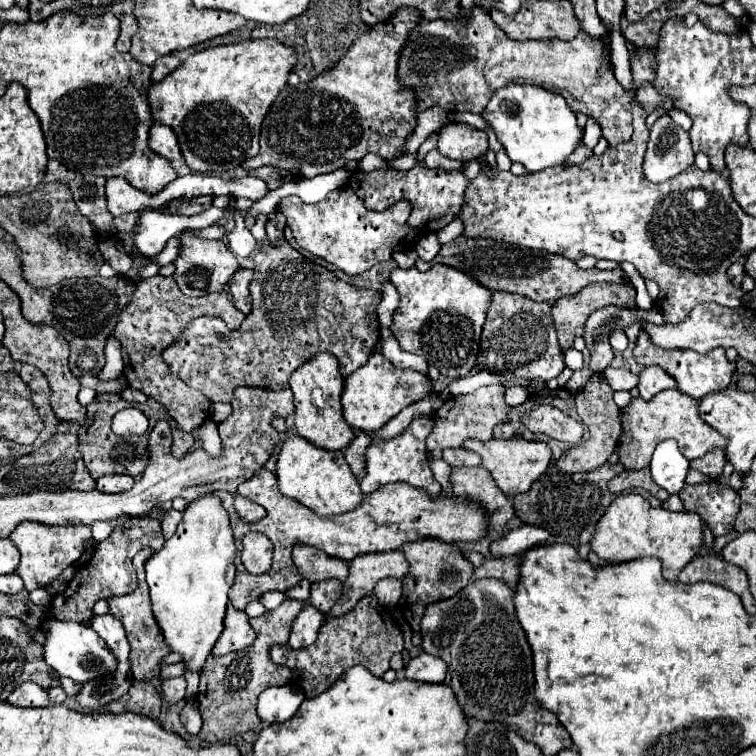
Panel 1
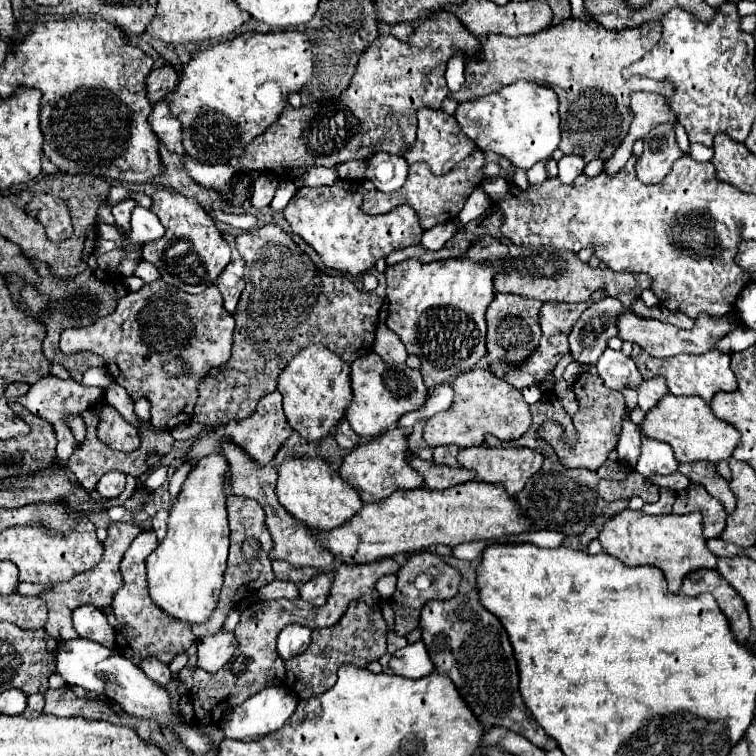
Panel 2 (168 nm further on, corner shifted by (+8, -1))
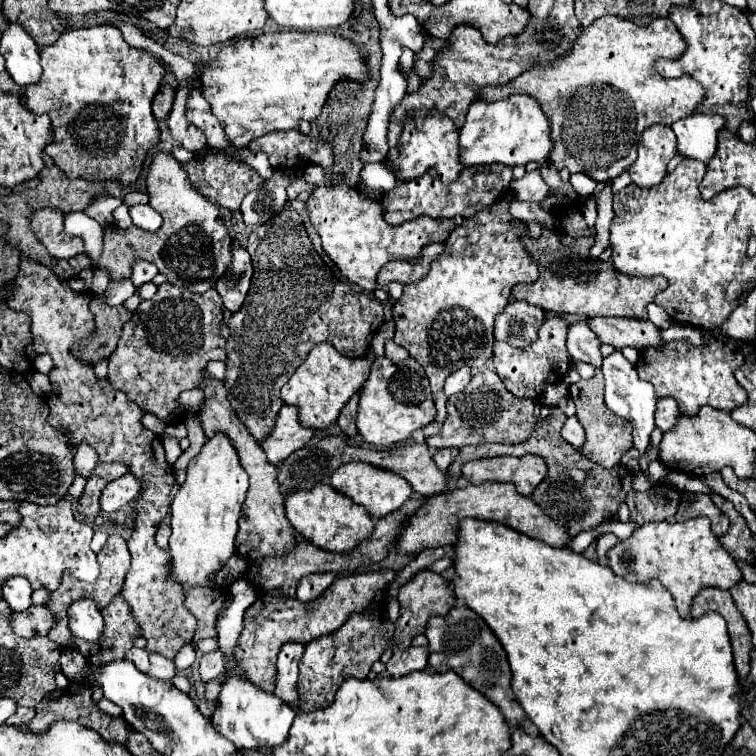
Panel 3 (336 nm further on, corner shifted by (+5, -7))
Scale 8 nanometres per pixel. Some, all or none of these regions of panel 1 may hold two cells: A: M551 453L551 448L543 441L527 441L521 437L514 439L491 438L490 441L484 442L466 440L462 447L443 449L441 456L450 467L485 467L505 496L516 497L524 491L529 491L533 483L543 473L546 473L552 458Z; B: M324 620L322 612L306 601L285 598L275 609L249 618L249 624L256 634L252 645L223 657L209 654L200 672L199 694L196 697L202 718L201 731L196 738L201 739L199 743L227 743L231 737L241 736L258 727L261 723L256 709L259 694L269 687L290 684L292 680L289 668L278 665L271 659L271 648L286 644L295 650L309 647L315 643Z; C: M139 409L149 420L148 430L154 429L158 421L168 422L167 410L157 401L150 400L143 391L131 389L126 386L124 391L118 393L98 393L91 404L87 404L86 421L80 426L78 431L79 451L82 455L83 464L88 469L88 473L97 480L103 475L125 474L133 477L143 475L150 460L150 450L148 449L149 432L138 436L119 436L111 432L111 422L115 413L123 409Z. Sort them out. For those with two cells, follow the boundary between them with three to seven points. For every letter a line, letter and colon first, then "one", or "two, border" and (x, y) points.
A: two, border (462, 447), (476, 452), (480, 457), (481, 465)
B: two, border (307, 603), (292, 620), (292, 626), (287, 637), (288, 643)
C: two, border (120, 394), (122, 398), (131, 402), (145, 402), (149, 399)

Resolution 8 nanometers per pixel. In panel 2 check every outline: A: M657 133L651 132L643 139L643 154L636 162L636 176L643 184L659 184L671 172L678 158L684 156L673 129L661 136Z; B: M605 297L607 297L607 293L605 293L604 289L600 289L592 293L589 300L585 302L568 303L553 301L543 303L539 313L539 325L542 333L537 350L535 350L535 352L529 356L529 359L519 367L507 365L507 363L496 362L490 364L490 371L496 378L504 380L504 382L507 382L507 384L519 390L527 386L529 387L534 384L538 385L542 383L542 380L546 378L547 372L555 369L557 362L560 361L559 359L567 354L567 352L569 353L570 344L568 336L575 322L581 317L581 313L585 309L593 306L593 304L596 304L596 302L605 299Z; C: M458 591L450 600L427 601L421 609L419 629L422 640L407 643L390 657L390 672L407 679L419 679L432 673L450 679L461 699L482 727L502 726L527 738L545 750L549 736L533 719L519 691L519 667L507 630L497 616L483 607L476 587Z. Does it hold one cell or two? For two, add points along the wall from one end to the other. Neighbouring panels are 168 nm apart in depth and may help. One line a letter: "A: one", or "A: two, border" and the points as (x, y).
A: one
B: one
C: two, border (422, 640), (430, 657), (431, 664), (434, 667), (434, 672)

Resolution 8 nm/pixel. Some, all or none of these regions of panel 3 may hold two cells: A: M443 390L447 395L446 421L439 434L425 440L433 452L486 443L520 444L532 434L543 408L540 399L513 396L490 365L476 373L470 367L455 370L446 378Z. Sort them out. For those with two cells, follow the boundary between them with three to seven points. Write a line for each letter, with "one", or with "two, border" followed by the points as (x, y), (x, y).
A: two, border (473, 373), (460, 391), (447, 397)

